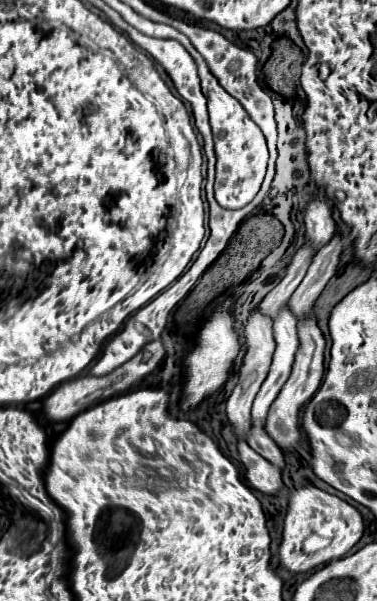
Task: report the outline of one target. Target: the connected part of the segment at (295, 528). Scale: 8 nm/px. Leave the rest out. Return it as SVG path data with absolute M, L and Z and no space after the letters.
M301 487L289 495L289 509L279 545L279 563L291 573L307 573L317 565L345 557L345 553L361 539L361 513L347 501L321 491L317 487Z

